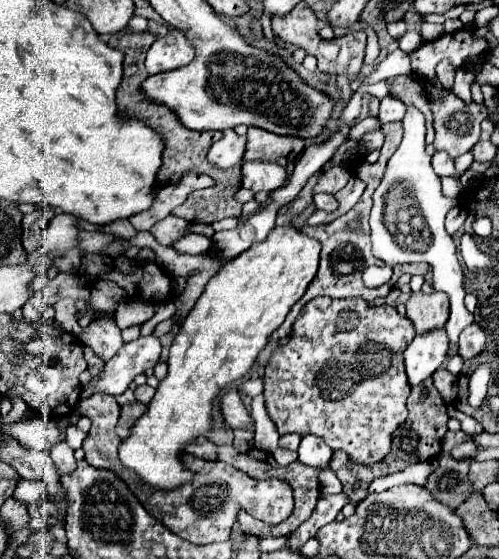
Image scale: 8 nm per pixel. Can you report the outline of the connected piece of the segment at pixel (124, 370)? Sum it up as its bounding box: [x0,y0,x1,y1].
[82,335,160,399]

